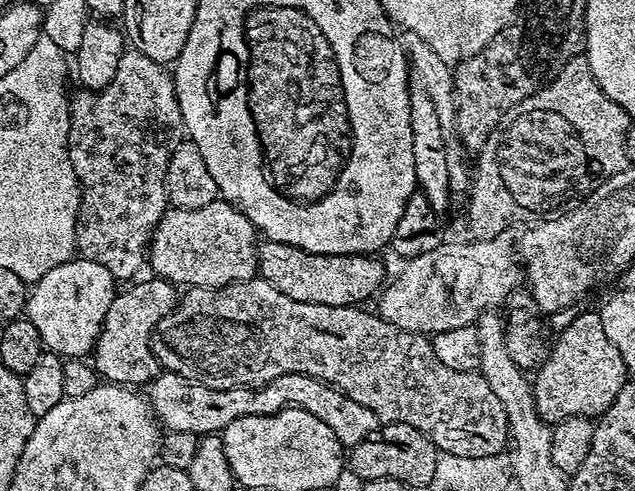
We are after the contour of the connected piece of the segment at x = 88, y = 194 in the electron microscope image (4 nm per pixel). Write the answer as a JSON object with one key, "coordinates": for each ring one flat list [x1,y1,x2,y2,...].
{"coordinates":[[136,51,128,52,129,53,122,52,120,56,116,58,109,81,99,90,96,96,94,96,97,98,94,99,93,106,91,106,90,109,83,110,82,113,70,123,69,157,67,153,67,161,71,166,72,176,79,186,79,200,75,205,75,210,77,209,77,226,73,229,73,245,77,248,76,256,91,263,97,263,99,267,103,267,107,270,118,282,125,280,125,282,128,282,130,279,136,278,138,276,136,273,140,271,141,265,143,269,147,261,146,249,149,244,151,230,157,225,159,219,166,211,165,164,169,161,169,154,171,152,171,144,169,145,169,120,171,120,172,117,174,120,175,117,175,98,173,96,170,74,166,72,166,70,164,73,164,71,161,70,164,68,162,68,158,62,147,59,142,53]]}

